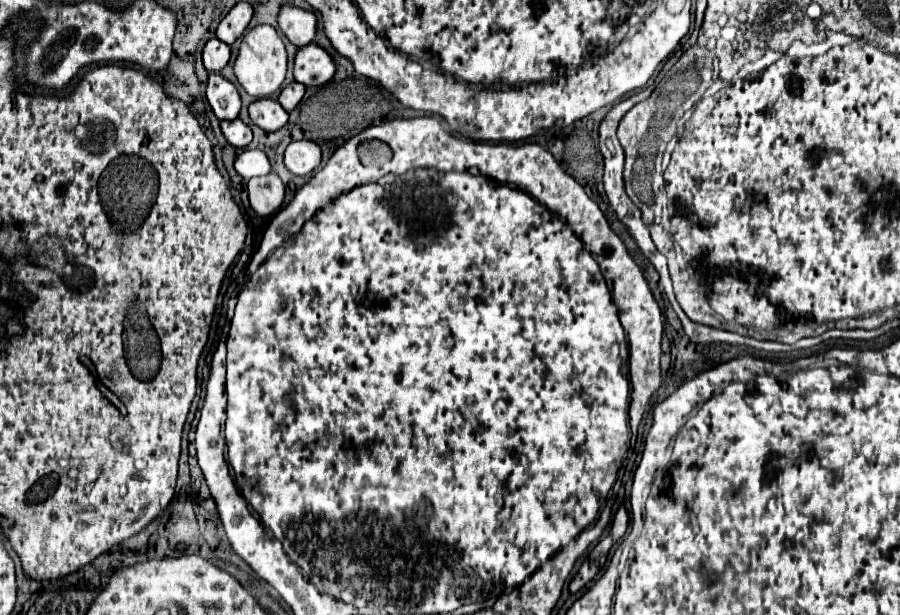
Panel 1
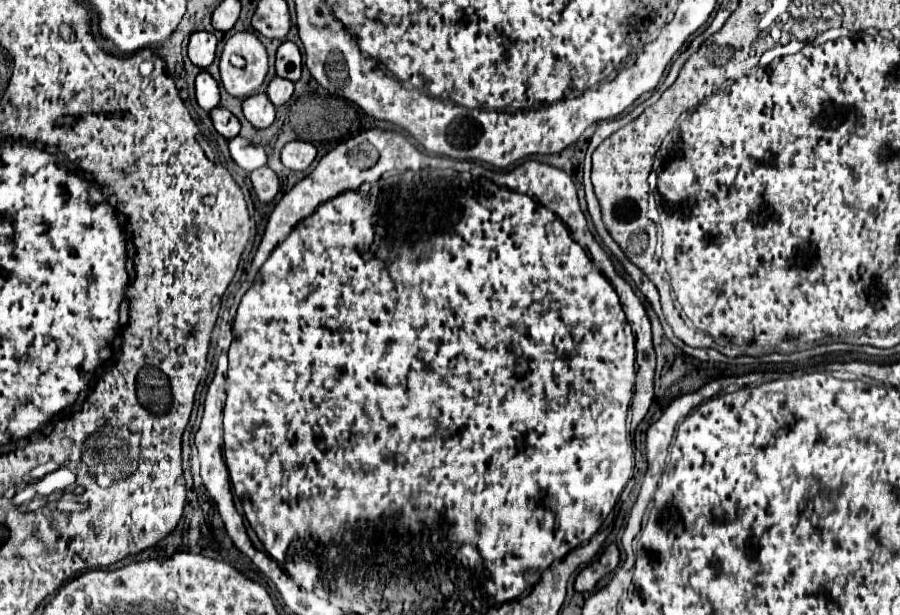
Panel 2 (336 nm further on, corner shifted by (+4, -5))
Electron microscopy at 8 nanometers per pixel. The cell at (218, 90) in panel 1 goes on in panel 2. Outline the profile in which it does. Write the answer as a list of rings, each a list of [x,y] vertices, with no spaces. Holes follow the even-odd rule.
[[[201,71],[195,79],[195,89],[197,89],[197,103],[203,111],[213,111],[215,107],[219,107],[219,85],[217,81],[207,73],[207,71]]]

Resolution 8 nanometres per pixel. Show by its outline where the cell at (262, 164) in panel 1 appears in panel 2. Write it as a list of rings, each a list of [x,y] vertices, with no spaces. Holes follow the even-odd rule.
[[[243,137],[231,139],[229,141],[229,151],[231,151],[233,161],[241,169],[245,169],[247,173],[251,173],[253,169],[259,169],[259,167],[265,167],[267,165],[267,155],[265,155],[263,147],[253,145],[247,139],[243,139]]]

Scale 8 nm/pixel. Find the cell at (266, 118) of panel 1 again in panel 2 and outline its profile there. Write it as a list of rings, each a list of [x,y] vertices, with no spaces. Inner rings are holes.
[[[265,93],[247,97],[243,101],[243,113],[255,129],[267,129],[275,121],[275,107]]]

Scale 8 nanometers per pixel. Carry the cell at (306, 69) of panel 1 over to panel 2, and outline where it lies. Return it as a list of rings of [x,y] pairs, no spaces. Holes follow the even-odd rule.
[[[285,41],[279,49],[277,49],[277,61],[275,61],[275,69],[277,75],[289,81],[299,81],[301,77],[301,53],[299,47],[291,41]]]

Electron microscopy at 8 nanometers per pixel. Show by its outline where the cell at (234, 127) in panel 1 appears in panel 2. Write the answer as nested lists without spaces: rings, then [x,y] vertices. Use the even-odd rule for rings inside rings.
[[[213,109],[211,111],[211,121],[213,121],[217,133],[223,135],[225,139],[233,139],[233,137],[239,135],[241,125],[239,125],[237,117],[231,111],[227,111],[227,109]]]

